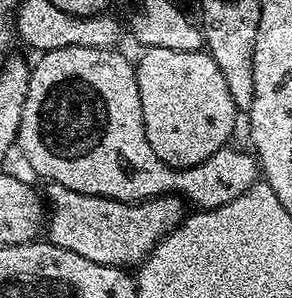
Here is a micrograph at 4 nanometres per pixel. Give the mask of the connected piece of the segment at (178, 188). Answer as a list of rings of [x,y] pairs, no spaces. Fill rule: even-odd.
[[[74,45],[45,51],[37,58],[40,59],[37,63],[31,64],[26,101],[20,114],[18,151],[20,147],[34,174],[41,175],[48,183],[66,185],[66,189],[74,189],[74,193],[83,195],[101,195],[123,203],[139,203],[142,199],[153,199],[155,195],[173,194],[179,195],[191,206],[193,203],[196,209],[226,205],[234,201],[234,197],[242,197],[246,189],[258,182],[258,160],[255,154],[247,150],[239,151],[233,145],[218,149],[218,153],[206,157],[206,161],[193,167],[177,169],[169,163],[163,163],[158,153],[150,149],[150,141],[146,141],[142,97],[133,60],[128,60],[120,53],[116,49],[107,51]]]

